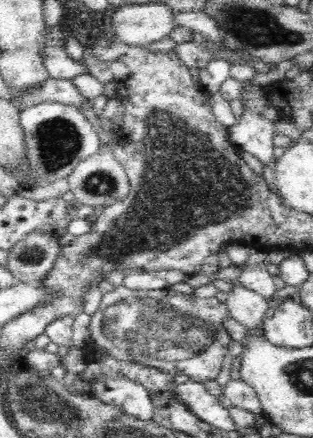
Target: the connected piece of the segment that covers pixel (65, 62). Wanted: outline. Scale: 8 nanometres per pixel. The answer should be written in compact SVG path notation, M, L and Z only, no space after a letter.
M48 43L47 46L43 47L41 56L46 71L52 79L71 80L77 75L89 73L88 66L68 57L66 50L59 43Z

